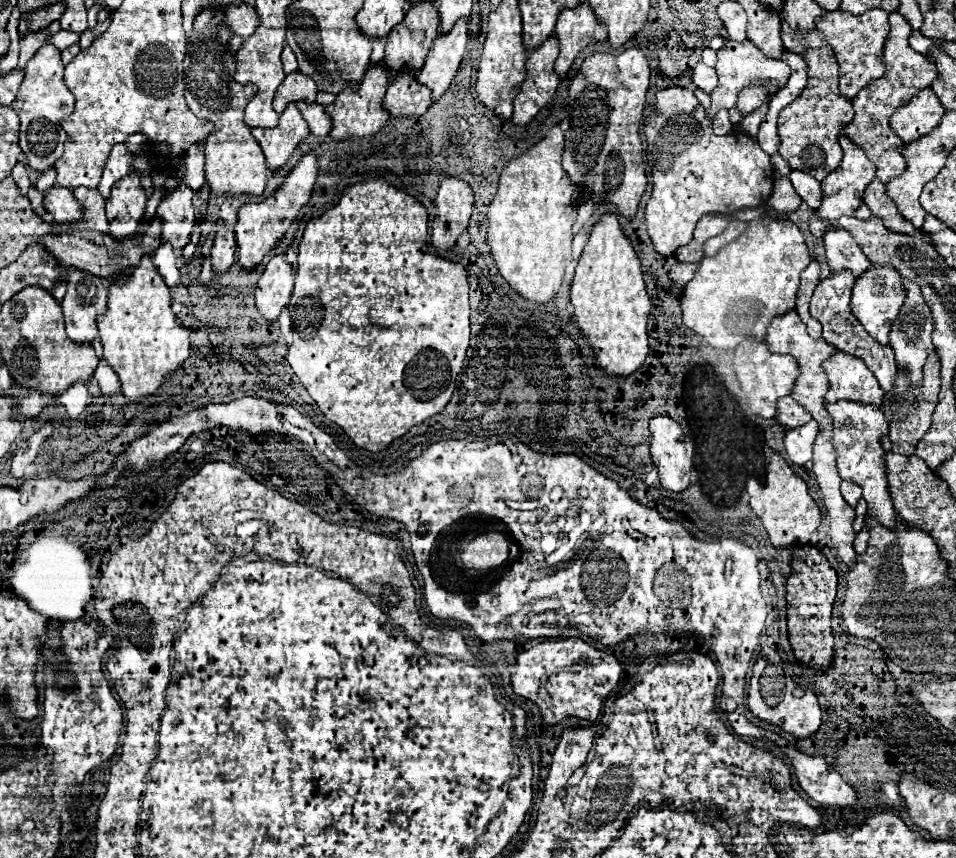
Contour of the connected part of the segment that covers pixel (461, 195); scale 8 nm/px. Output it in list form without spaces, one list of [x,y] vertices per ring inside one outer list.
[[[446,177],[438,187],[434,205],[436,219],[432,225],[432,245],[436,249],[450,249],[468,227],[474,205],[472,187],[460,177]]]

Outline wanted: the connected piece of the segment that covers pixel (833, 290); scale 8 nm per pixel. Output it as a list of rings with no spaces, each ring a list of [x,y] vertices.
[[[848,269],[840,271],[840,273],[832,273],[830,277],[822,279],[816,285],[812,301],[810,301],[810,315],[816,321],[820,321],[820,325],[824,327],[822,335],[830,345],[834,345],[836,349],[840,349],[844,353],[860,357],[868,365],[868,369],[876,375],[884,393],[890,393],[892,387],[894,387],[894,381],[898,377],[898,367],[896,367],[896,361],[894,361],[894,353],[892,353],[890,345],[880,345],[876,339],[872,339],[868,335],[868,331],[856,321],[856,317],[852,317],[850,293],[852,293],[854,281],[856,281],[856,277],[852,277],[852,273],[848,273]]]

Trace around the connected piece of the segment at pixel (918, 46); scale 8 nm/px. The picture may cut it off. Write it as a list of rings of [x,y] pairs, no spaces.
[[[912,31],[912,35],[910,35],[910,47],[914,49],[914,51],[918,51],[918,53],[928,53],[928,49],[934,45],[934,41],[932,39],[928,39],[928,37],[924,37],[920,31]]]

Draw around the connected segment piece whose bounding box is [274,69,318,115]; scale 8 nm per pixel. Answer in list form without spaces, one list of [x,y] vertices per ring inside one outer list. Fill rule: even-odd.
[[[298,69],[290,75],[284,77],[280,89],[276,91],[276,97],[274,97],[274,111],[280,115],[284,111],[284,107],[288,103],[296,103],[300,99],[304,101],[314,101],[316,99],[316,83],[312,83],[312,77],[300,73]]]

